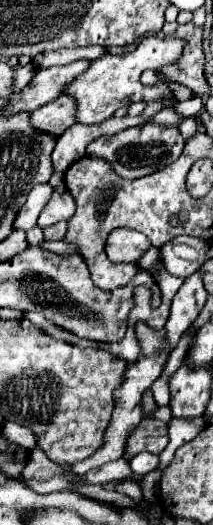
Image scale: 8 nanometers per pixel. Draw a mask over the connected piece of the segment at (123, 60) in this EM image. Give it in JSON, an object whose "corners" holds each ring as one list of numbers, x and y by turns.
{"corners":[[144,37,140,45,132,53,124,55,102,55,90,63,90,67,76,77,76,81,68,83,64,87,64,95,72,97,76,101,76,123,84,125,94,125,110,119,114,111,126,103,138,103,138,101,156,101,162,99,164,95,170,93,168,89,168,79,160,77,160,83,152,87,144,87,140,83,140,75,144,69,154,69,160,73,160,69,168,63,174,63,180,59,184,41,176,37]]}

